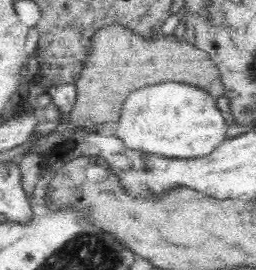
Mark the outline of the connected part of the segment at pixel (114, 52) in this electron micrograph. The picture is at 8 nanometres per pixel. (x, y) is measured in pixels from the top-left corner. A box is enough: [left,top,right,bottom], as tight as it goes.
[26,24,224,154]

